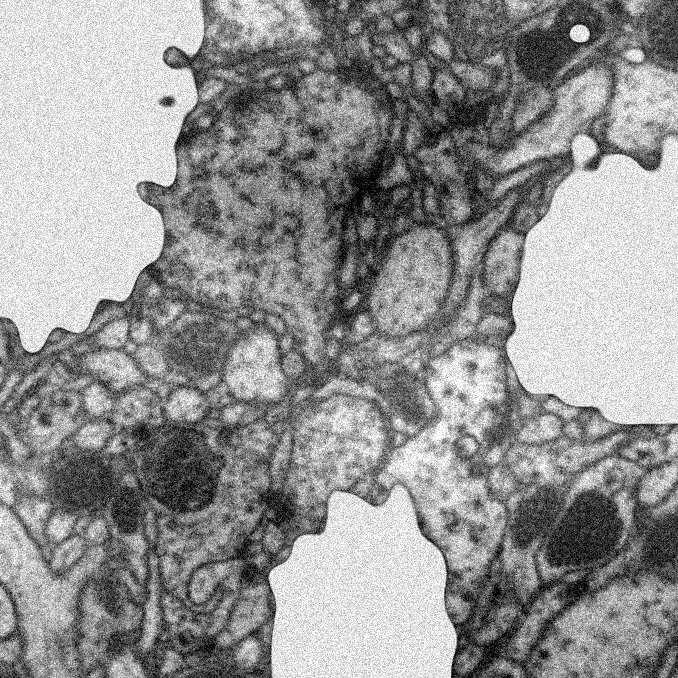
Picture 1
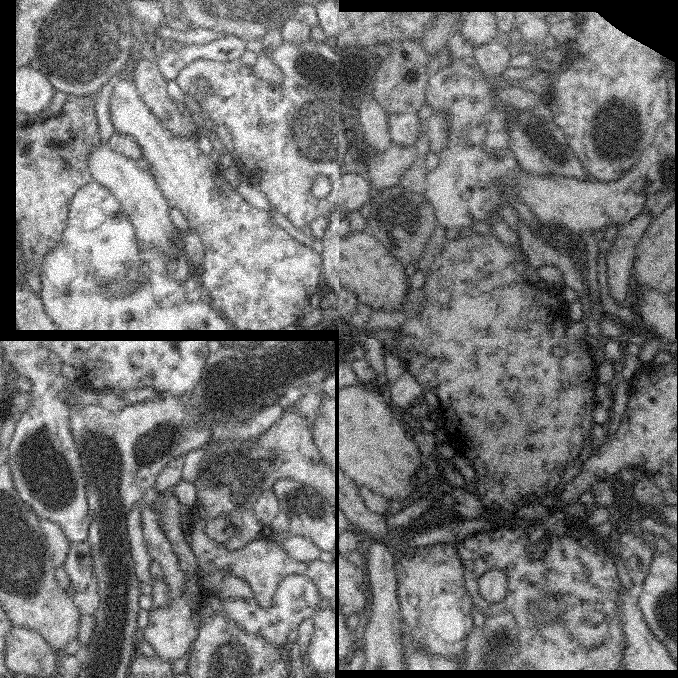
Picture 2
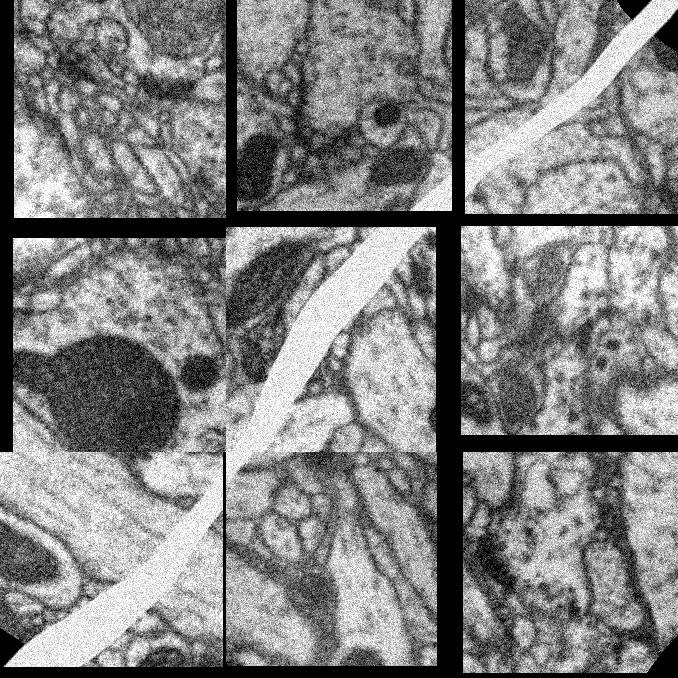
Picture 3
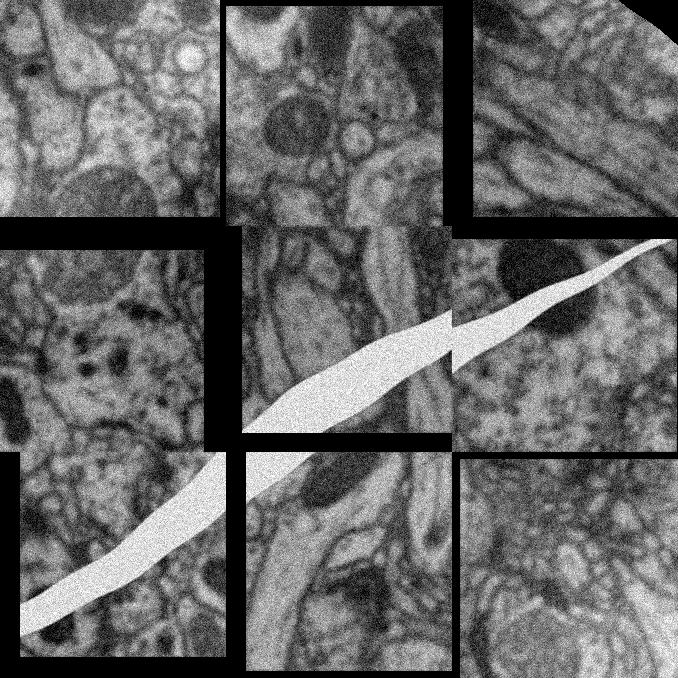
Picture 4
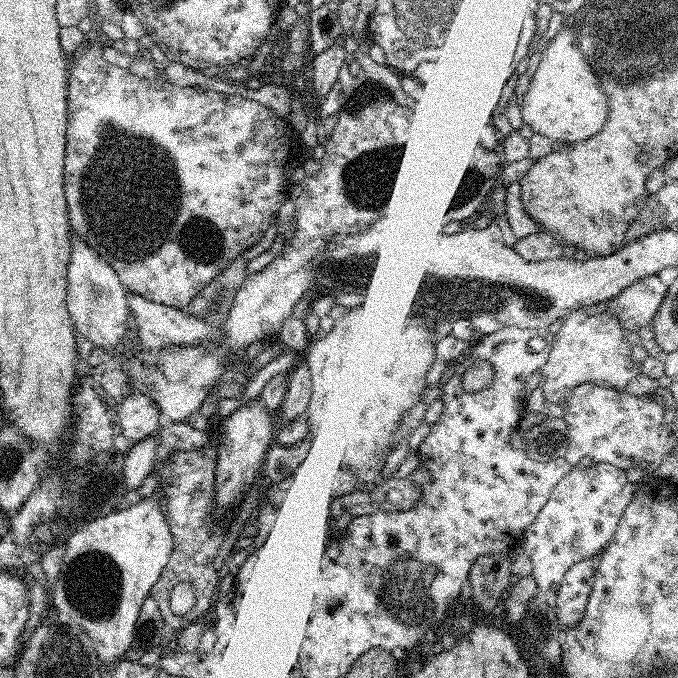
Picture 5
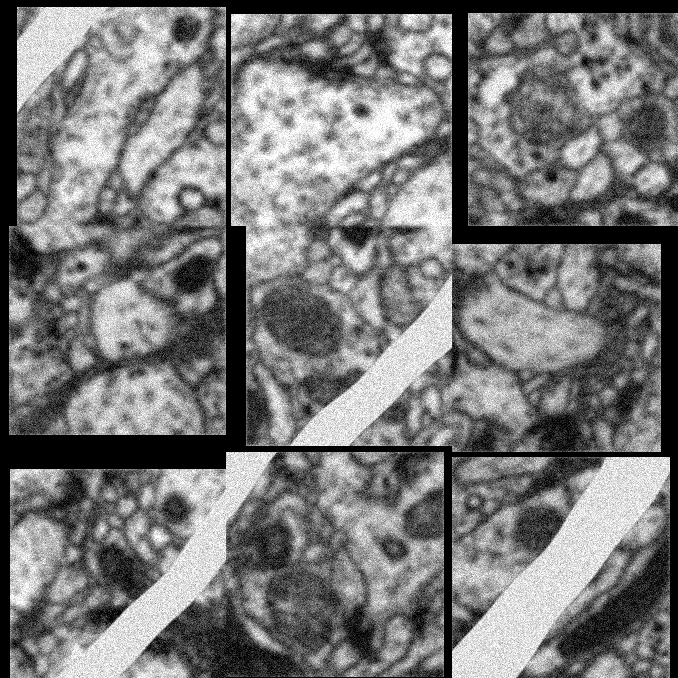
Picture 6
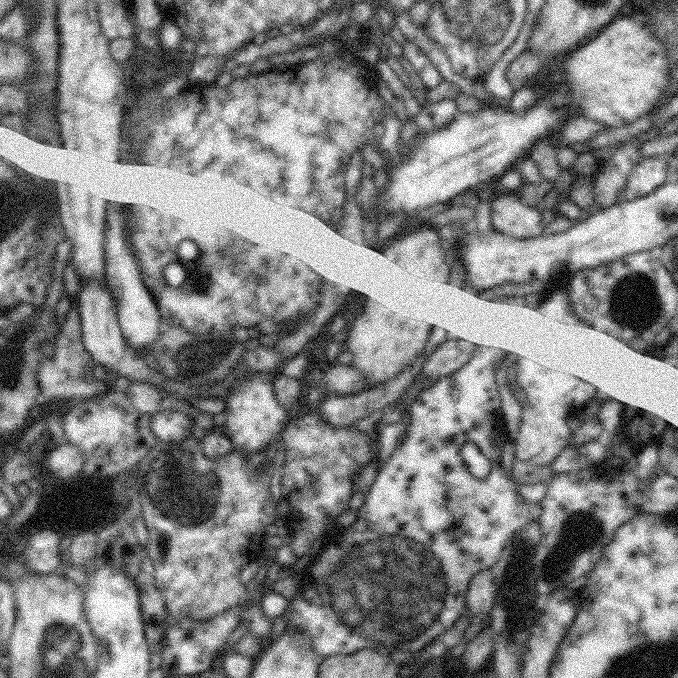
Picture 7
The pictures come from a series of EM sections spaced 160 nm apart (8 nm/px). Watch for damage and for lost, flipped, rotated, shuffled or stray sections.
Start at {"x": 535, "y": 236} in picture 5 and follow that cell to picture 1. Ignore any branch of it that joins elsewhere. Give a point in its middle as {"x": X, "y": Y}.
{"x": 510, "y": 259}

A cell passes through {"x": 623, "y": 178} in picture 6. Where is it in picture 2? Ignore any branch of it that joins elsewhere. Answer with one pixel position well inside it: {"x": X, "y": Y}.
{"x": 384, "y": 168}

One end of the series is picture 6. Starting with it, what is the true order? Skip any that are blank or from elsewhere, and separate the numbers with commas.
6, 2, 1, 7, 4, 5, 3

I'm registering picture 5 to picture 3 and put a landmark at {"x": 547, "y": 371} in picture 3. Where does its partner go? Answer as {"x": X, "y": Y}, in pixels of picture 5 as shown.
{"x": 452, "y": 508}

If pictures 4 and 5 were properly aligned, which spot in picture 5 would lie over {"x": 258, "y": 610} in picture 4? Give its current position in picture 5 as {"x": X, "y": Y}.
{"x": 642, "y": 278}

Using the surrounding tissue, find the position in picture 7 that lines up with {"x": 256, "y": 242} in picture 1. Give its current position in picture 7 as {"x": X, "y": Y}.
{"x": 249, "y": 262}

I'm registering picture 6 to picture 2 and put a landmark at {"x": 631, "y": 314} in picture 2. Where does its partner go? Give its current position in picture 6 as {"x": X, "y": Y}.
{"x": 580, "y": 327}

